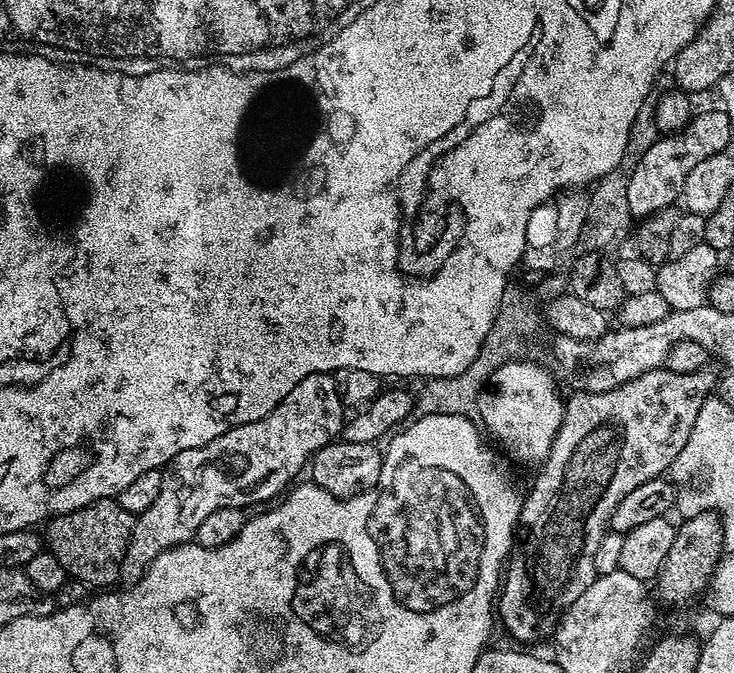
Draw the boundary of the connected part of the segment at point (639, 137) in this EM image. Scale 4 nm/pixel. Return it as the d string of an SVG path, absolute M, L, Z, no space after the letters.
M653 89L650 94L643 99L642 107L638 110L638 115L634 118L634 124L630 128L630 138L627 142L627 150L620 159L618 167L597 181L591 189L591 196L586 208L584 224L580 232L580 242L583 251L607 253L606 250L618 247L629 237L632 228L632 216L629 210L629 180L642 155L650 150L650 146L659 139L660 133L657 130L657 123L654 122L654 110L657 108L658 98L661 91Z

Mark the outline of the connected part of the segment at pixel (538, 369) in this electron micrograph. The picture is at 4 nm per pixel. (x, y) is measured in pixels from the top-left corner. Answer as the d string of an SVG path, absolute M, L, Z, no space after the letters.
M525 358L508 361L493 374L490 383L480 395L479 419L493 441L500 440L499 447L524 464L536 464L547 460L554 438L562 426L565 397L560 397L552 376L540 364L531 364Z

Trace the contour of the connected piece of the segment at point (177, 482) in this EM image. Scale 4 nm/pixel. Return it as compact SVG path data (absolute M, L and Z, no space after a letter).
M319 372L310 374L310 378L302 378L302 382L298 382L298 386L294 386L294 390L290 390L290 394L286 394L286 398L282 398L282 402L278 402L278 406L274 406L274 410L270 410L266 418L234 426L226 430L226 434L214 438L214 442L206 442L204 446L182 450L163 469L164 481L158 498L153 505L135 517L132 538L121 560L119 583L124 586L138 583L158 554L179 544L189 543L202 522L214 511L222 507L244 510L248 508L247 504L263 505L265 502L275 501L297 479L295 476L303 468L305 471L312 455L343 433L345 419L346 406L340 400L335 375Z

